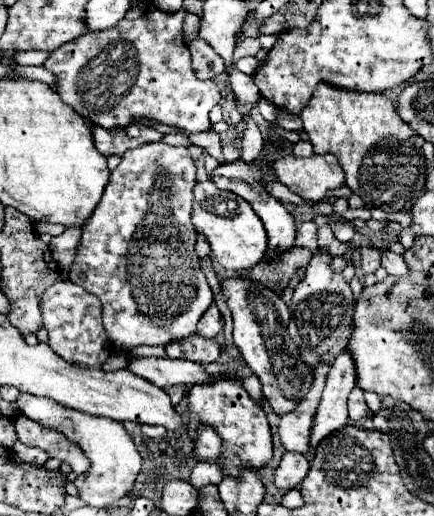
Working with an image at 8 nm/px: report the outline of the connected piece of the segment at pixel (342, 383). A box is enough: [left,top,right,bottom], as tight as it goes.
[308,352,356,460]

